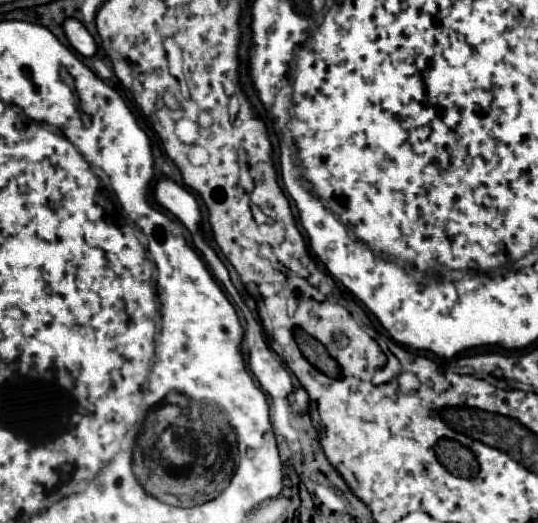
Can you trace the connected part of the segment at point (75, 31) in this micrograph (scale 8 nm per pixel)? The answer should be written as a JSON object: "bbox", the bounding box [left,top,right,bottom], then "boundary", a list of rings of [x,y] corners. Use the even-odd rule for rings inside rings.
{"bbox":[63,19,97,57],"boundary":[[[67,19],[63,23],[63,31],[71,43],[71,47],[83,55],[83,57],[93,57],[95,51],[97,51],[97,45],[95,45],[95,39],[91,37],[91,33],[83,27],[81,21],[77,19]]]}

